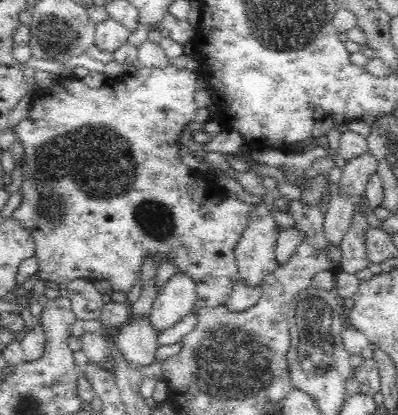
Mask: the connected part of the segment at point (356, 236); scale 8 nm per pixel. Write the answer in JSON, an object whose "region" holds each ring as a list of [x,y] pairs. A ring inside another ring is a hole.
{"region":[[[359,202],[354,205],[353,218],[347,234],[341,241],[341,268],[347,274],[355,274],[357,270],[367,268],[371,262],[366,254],[366,239],[371,225],[368,223],[369,211],[373,213],[373,206],[368,202],[359,206]]]}

